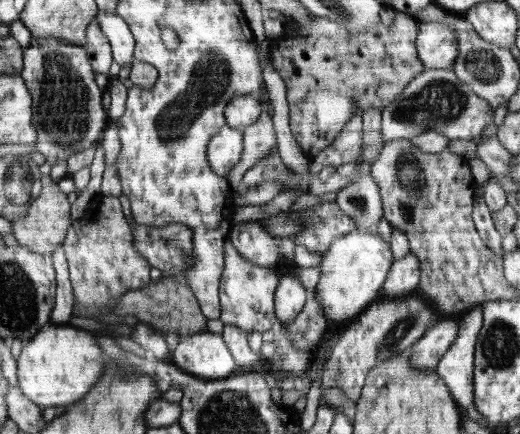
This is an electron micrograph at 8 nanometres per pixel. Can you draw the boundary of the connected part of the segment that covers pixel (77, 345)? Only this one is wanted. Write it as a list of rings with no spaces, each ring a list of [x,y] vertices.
[[[52,325],[23,344],[16,359],[18,387],[32,402],[41,407],[76,405],[98,383],[107,369],[104,350],[96,337],[83,329],[65,325]]]

